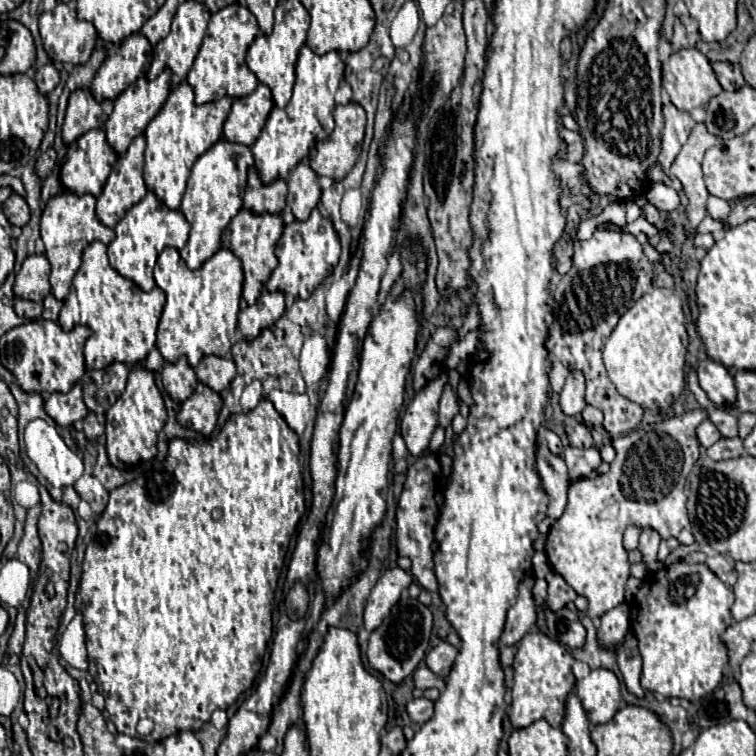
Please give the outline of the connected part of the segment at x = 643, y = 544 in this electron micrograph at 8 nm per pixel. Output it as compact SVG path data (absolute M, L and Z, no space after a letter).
M642 528L640 530L640 546L638 546L638 550L644 554L644 562L648 566L648 572L656 572L656 570L662 568L662 562L656 560L660 540L662 538L654 528Z

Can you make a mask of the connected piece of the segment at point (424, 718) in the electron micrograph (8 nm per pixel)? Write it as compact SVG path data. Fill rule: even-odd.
M414 698L408 704L408 716L418 724L426 724L434 716L434 702L428 698Z

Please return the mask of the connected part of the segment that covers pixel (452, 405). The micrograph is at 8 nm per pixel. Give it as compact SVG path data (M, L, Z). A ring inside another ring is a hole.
M446 386L444 390L444 396L440 400L440 412L438 412L438 422L440 426L446 430L450 424L452 424L452 418L458 414L458 404L456 404L456 396L454 392L450 390L450 386Z

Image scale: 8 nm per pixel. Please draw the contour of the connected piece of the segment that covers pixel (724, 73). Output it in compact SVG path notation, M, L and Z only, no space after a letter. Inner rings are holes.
M714 62L712 64L720 84L724 90L728 92L734 92L734 90L740 90L746 82L744 82L744 76L740 72L740 66L736 64L730 64L730 62Z

